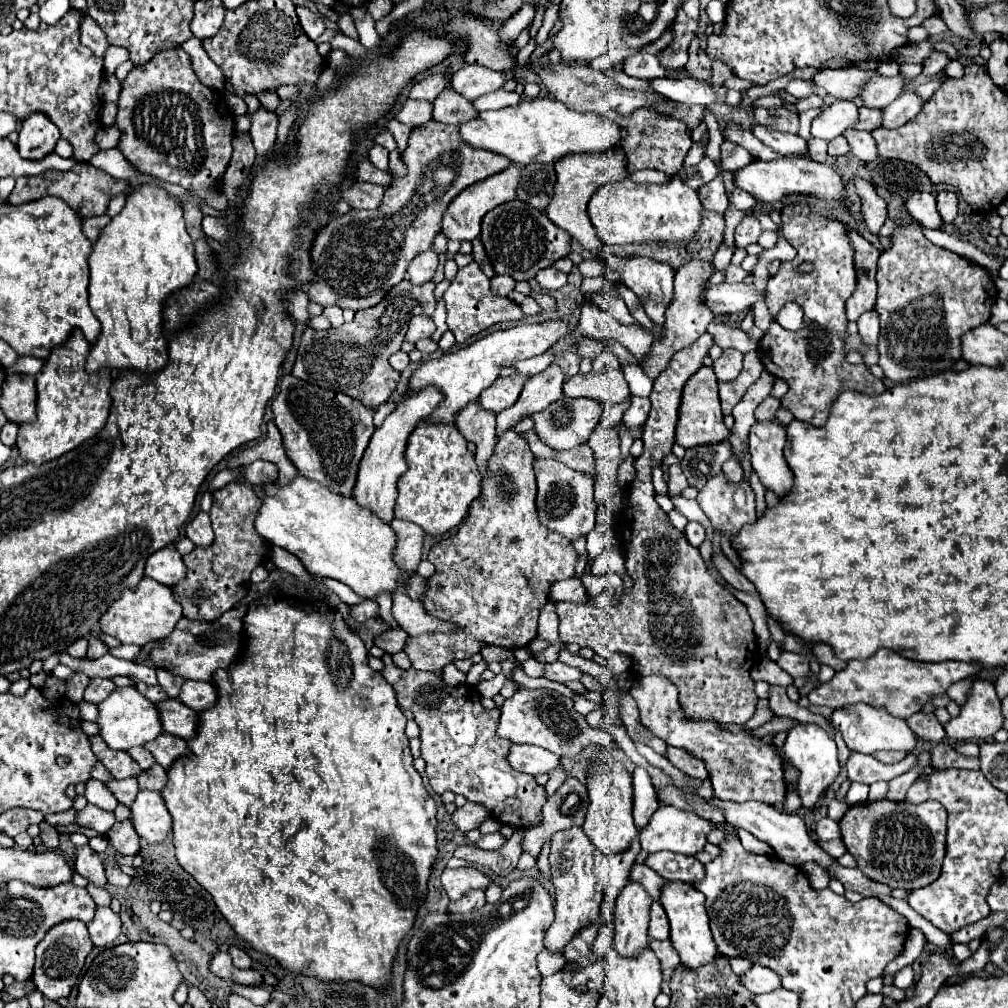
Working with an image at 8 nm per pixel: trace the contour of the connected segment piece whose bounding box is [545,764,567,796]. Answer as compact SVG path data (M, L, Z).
M559 764L557 768L553 768L553 770L549 772L549 782L545 784L545 788L547 788L547 796L553 796L551 792L557 790L557 788L561 786L561 782L565 782L565 778L567 778L567 774L565 774L565 770L563 770L561 764Z

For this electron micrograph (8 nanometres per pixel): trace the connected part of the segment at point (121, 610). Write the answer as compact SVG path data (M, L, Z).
M145 576L135 588L125 588L121 596L107 606L105 614L99 618L99 630L109 636L115 636L121 644L145 646L153 640L169 636L179 618L181 618L181 604L173 600L173 592L169 592L167 586L157 584L155 580L149 580Z

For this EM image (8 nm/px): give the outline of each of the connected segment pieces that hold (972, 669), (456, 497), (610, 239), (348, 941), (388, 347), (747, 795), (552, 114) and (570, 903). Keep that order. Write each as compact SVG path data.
M881 648L867 660L851 660L845 670L836 672L829 682L820 684L808 694L812 705L828 706L833 710L864 702L869 706L883 706L897 718L909 718L919 712L933 696L945 694L947 688L961 678L979 674L979 662L915 662L907 660L887 648Z
M419 422L407 438L405 462L407 462L407 470L397 480L399 496L397 496L397 506L395 506L395 518L421 526L423 532L429 536L441 536L441 534L453 530L455 526L459 526L461 520L467 516L469 504L481 492L481 472L475 464L473 454L467 450L467 440L461 436L461 432L455 428L455 424Z
M629 176L619 182L609 182L597 188L587 204L587 214L591 224L597 228L597 236L603 240L605 246L615 244L639 244L639 242L689 242L693 232L701 224L701 202L693 188L687 188L677 176L671 178L671 184L657 186L657 184L637 184Z
M263 596L263 598L257 598L253 600L249 606L247 606L247 614L243 616L243 626L245 626L245 642L243 642L243 652L241 652L241 658L237 662L233 662L231 666L227 668L221 668L213 674L211 682L217 690L217 702L199 712L197 714L197 732L195 736L187 742L189 744L189 754L187 756L181 756L179 760L175 760L169 770L167 770L167 786L161 790L161 796L163 796L163 802L165 806L169 808L169 814L173 818L173 846L175 846L175 856L177 856L177 862L183 870L187 870L215 900L217 908L223 912L223 916L227 918L227 922L231 924L231 928L243 938L247 940L253 948L257 948L259 952L275 958L281 966L293 970L293 972L301 972L305 976L317 976L321 980L343 980L343 982L349 982L349 980L357 980L357 982L363 982L367 986L383 986L385 982L389 982L391 978L391 966L393 966L393 956L397 952L397 944L399 940L407 934L407 930L413 928L413 922L415 922L415 910L421 906L425 894L427 894L427 878L431 874L431 868L433 868L433 862L435 862L435 856L437 856L437 846L435 846L435 840L437 840L437 834L435 834L435 826L437 826L437 820L435 820L435 800L429 796L429 792L425 790L423 782L421 782L421 776L417 774L417 770L413 768L413 758L411 758L411 752L409 752L409 740L405 736L405 716L401 712L401 708L397 706L397 700L395 700L395 694L393 694L393 688L391 684L381 676L381 672L375 672L369 668L367 664L367 648L363 644L363 640L355 634L355 630L347 624L347 620L343 618L343 614L333 608L331 604L327 604L329 608L325 612L319 610L317 602L325 602L323 598L289 598L289 596Z
M401 280L379 304L357 310L353 322L329 330L305 328L291 374L319 388L357 398L369 408L387 402L399 382L399 374L389 366L389 356L401 348L405 328L413 316L431 316L435 312L433 288L435 282L413 286L409 280Z
M637 676L629 688L629 694L637 700L641 712L641 724L649 728L655 736L663 738L669 746L677 746L705 760L705 768L713 786L713 794L719 800L747 802L757 800L769 806L781 806L787 796L783 782L783 760L773 744L765 744L751 730L729 732L715 720L691 720L685 716L677 688L669 684L663 676Z
M525 98L509 108L481 112L475 120L459 124L459 130L463 140L473 148L497 152L515 164L553 164L569 154L611 152L623 140L623 130L617 122L593 112L571 110L559 100L549 98Z
M567 828L555 832L551 838L551 880L555 886L555 920L547 930L545 948L551 952L563 952L565 944L573 938L577 928L585 924L599 922L599 910L603 902L603 868L607 866L607 858L591 844L583 828Z

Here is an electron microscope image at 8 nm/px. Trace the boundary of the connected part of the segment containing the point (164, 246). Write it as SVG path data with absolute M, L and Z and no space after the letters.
M141 182L127 196L125 208L111 218L111 222L101 230L93 252L89 254L89 306L95 318L101 322L101 334L91 346L87 356L89 372L109 368L109 370L141 370L155 372L167 362L167 338L163 336L163 302L169 292L185 288L193 282L197 272L195 250L191 236L185 230L181 204L159 184Z

